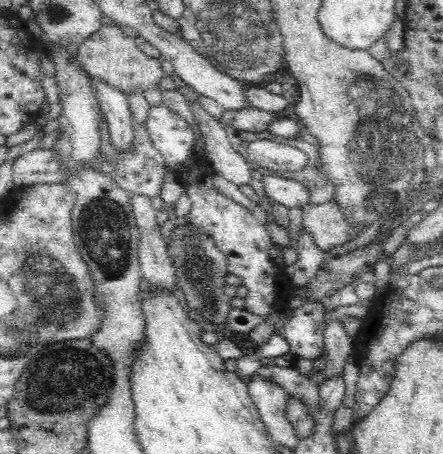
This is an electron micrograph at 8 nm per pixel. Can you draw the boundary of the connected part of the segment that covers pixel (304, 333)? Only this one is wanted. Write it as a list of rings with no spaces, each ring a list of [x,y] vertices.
[[[296,302],[292,319],[280,329],[280,333],[290,344],[292,354],[316,360],[325,351],[324,314],[321,303]]]

